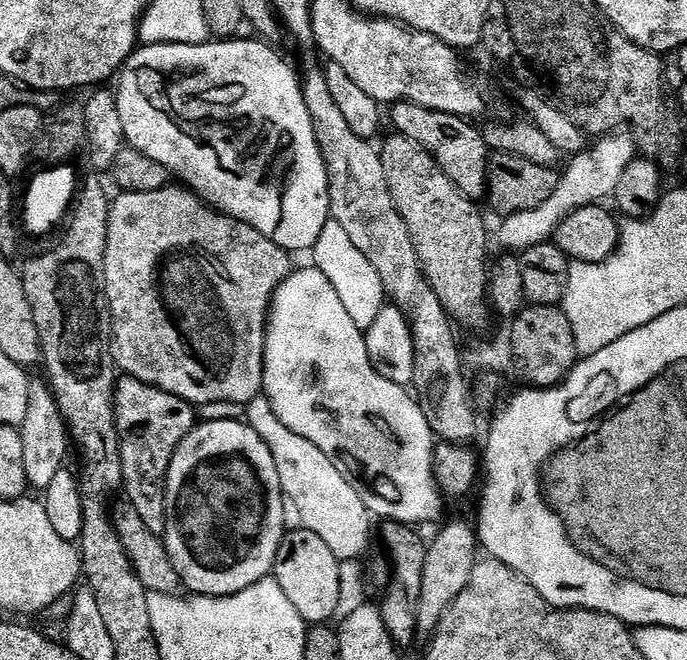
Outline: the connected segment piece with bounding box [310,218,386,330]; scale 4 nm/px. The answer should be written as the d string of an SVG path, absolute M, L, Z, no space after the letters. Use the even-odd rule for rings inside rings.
M328 219L322 234L318 234L318 242L310 250L310 256L316 259L313 260L315 267L320 268L326 278L330 278L330 286L338 290L338 298L342 298L342 306L346 306L346 314L350 314L354 326L362 330L372 326L386 305L382 278L378 278L378 270L366 262L366 254L362 254L362 250L350 242L346 230L342 230L336 220Z

